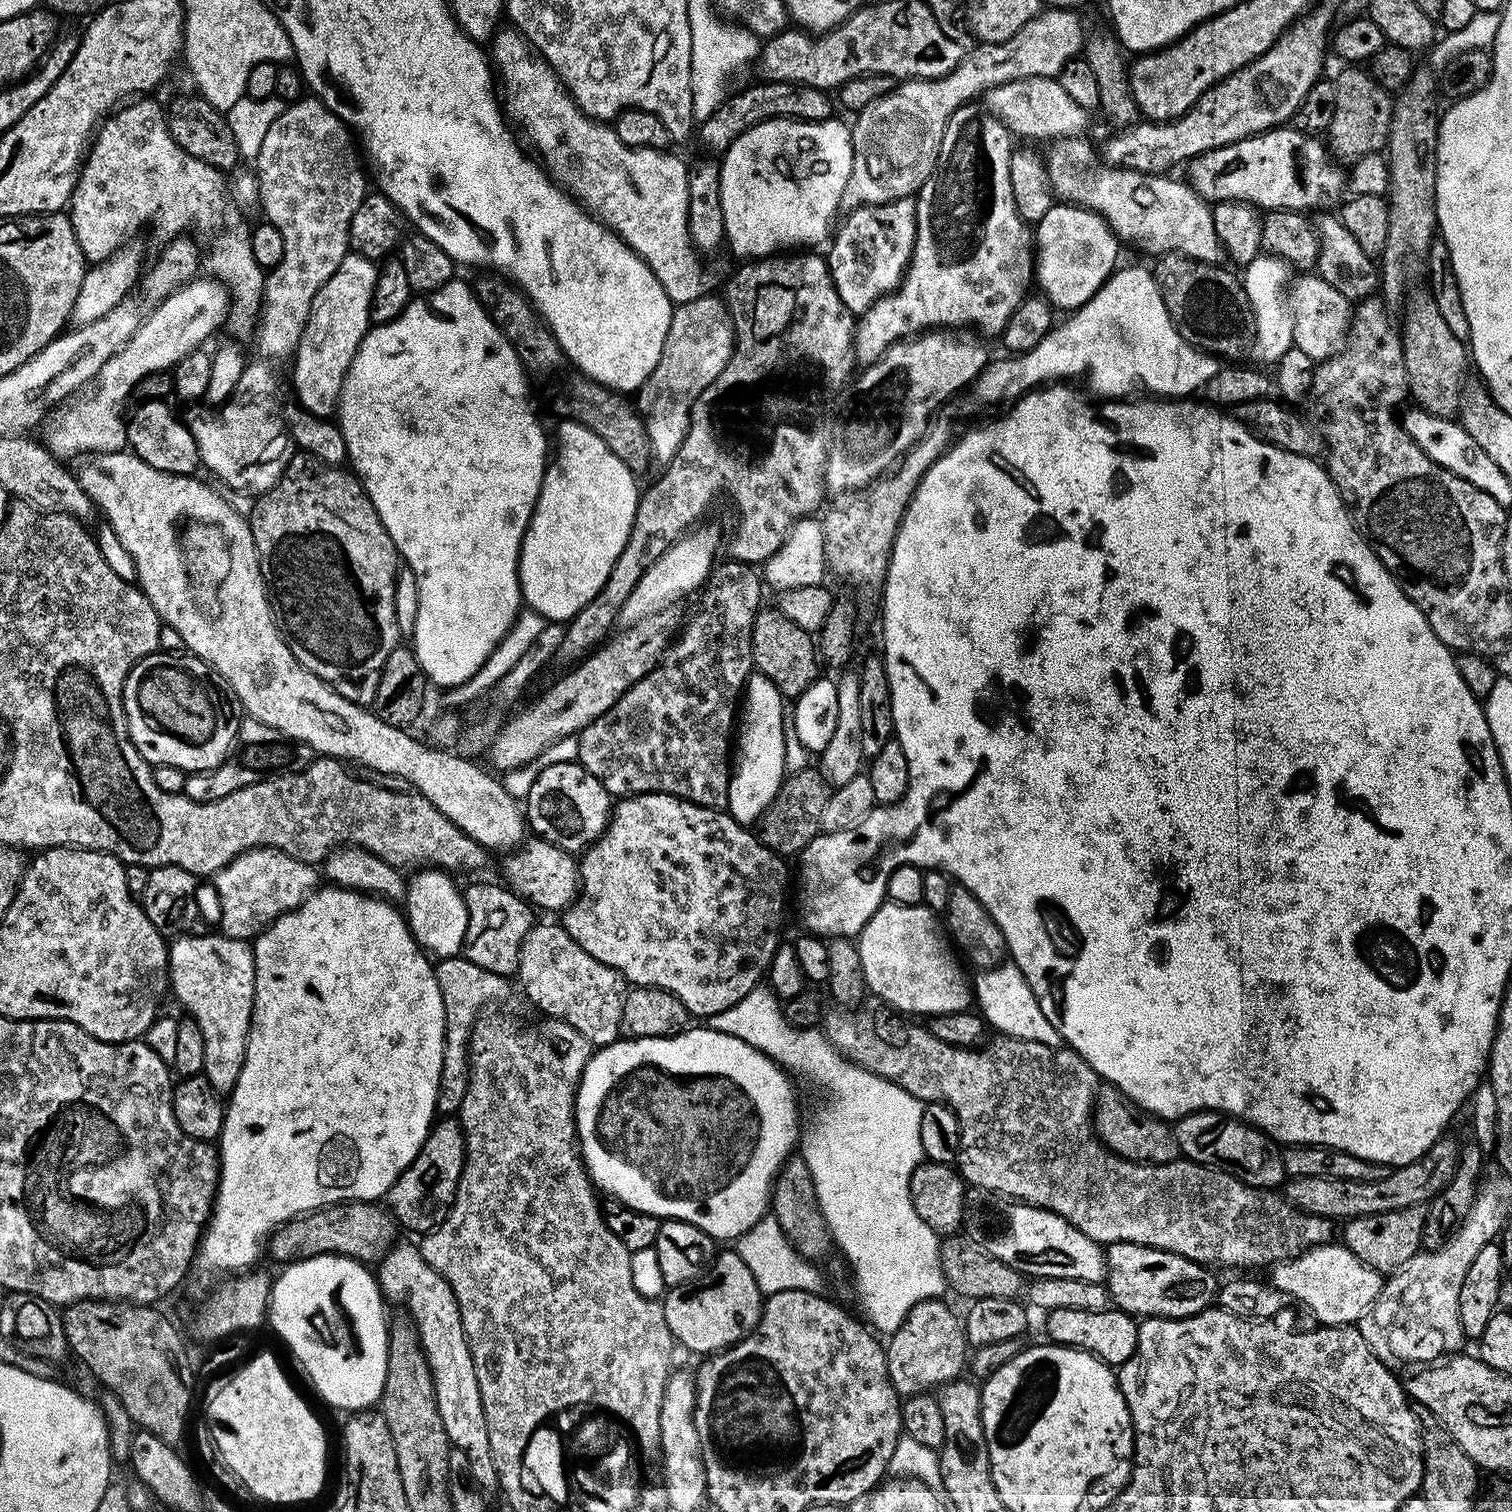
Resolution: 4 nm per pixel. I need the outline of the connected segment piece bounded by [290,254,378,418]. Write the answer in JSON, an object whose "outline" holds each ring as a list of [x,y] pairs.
{"outline":[[[349,254],[342,258],[342,266],[338,266],[334,278],[318,290],[290,368],[291,387],[292,384],[296,387],[299,405],[308,412],[329,418],[337,415],[340,391],[350,370],[350,362],[354,362],[354,354],[370,327],[370,306],[377,287],[377,265],[361,256]]]}

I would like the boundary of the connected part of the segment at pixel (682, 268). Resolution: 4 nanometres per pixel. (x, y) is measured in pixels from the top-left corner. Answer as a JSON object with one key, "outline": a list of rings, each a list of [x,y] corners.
{"outline":[[[497,31],[490,44],[490,60],[498,73],[502,108],[507,119],[513,125],[520,124],[521,130],[528,135],[529,142],[536,147],[535,155],[542,161],[549,177],[581,208],[591,212],[611,232],[618,233],[647,262],[673,305],[694,302],[694,298],[709,295],[711,288],[708,287],[712,280],[707,270],[700,265],[701,257],[688,233],[688,164],[671,156],[668,150],[626,146],[626,142],[618,138],[615,127],[591,120],[572,101],[572,95],[556,77],[556,71],[540,59],[532,45],[519,32],[504,31]]]}

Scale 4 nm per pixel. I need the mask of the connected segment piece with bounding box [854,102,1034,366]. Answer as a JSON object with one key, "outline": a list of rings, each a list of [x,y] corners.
{"outline":[[[969,102],[948,119],[936,169],[932,171],[932,177],[922,185],[920,191],[914,197],[916,202],[916,241],[912,251],[912,260],[908,264],[908,270],[904,273],[900,287],[891,296],[886,296],[874,306],[870,306],[870,310],[866,310],[864,315],[855,321],[854,344],[857,359],[859,363],[861,360],[861,365],[867,366],[874,363],[897,340],[911,338],[929,330],[975,330],[985,337],[999,337],[1010,318],[1010,314],[1014,314],[1016,307],[1022,303],[1025,296],[1029,295],[1031,288],[1028,287],[1033,287],[1034,232],[1028,221],[1023,220],[1018,214],[1018,206],[1014,202],[1014,189],[1010,186],[1010,158],[1014,151],[1014,143],[1012,144],[1014,136],[997,116],[993,116],[983,107],[980,107],[981,109],[975,108],[976,106],[975,103]]]}

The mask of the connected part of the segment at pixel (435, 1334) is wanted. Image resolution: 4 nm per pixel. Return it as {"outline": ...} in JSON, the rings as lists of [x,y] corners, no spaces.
{"outline":[[[397,1243],[379,1261],[374,1272],[376,1282],[380,1285],[380,1295],[389,1305],[401,1304],[403,1311],[412,1317],[416,1325],[416,1333],[420,1336],[420,1345],[424,1357],[428,1360],[430,1374],[434,1382],[434,1398],[438,1402],[438,1414],[442,1418],[442,1430],[446,1430],[446,1438],[451,1447],[462,1450],[466,1454],[466,1462],[470,1462],[470,1474],[481,1489],[489,1490],[497,1487],[494,1458],[491,1456],[489,1431],[486,1426],[486,1414],[482,1410],[482,1390],[478,1390],[478,1374],[474,1370],[474,1358],[470,1354],[468,1339],[462,1326],[462,1314],[458,1310],[458,1302],[454,1298],[454,1290],[450,1290],[450,1282],[438,1274],[422,1258],[419,1247],[415,1243]]]}

